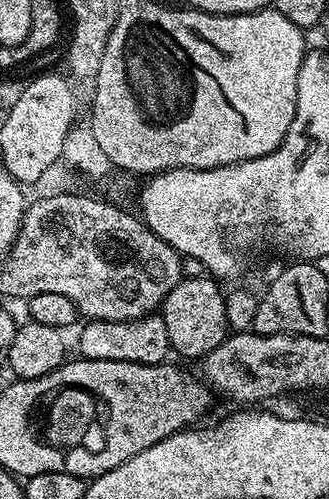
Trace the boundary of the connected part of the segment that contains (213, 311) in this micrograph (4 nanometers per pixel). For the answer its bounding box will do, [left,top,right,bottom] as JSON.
[161,278,229,361]

